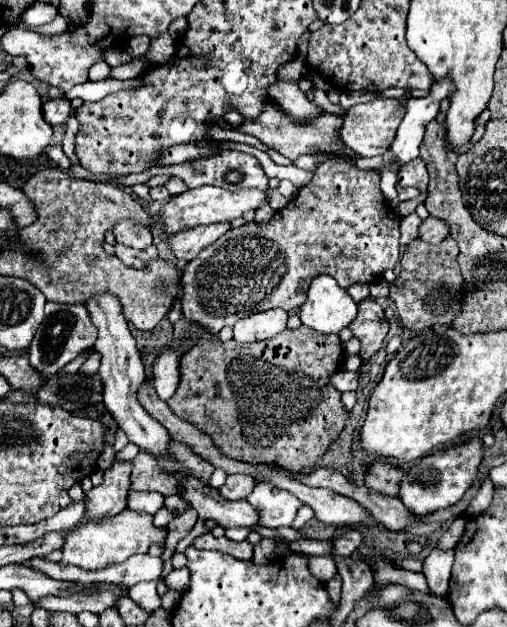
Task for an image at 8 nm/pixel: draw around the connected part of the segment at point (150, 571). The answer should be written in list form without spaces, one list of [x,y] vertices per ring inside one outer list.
[[[137,554],[121,564],[111,564],[109,568],[101,568],[97,572],[85,572],[83,568],[61,568],[57,562],[49,562],[45,558],[29,560],[31,568],[45,572],[45,576],[53,576],[53,580],[73,580],[73,584],[81,584],[81,588],[89,588],[89,584],[125,584],[127,588],[135,586],[143,580],[159,580],[163,572],[163,560],[149,554]]]

